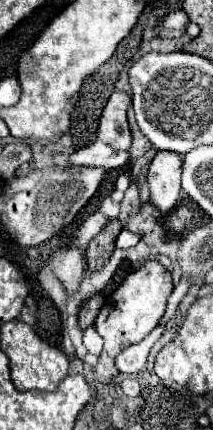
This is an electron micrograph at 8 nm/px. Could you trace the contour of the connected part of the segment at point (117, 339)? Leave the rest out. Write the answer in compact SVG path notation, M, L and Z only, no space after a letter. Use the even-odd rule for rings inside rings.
M148 260L140 270L128 274L124 282L106 298L94 326L98 328L98 334L104 338L104 350L100 356L100 362L94 368L94 378L98 382L110 384L114 376L118 376L118 368L114 366L114 356L130 346L146 338L162 318L166 310L166 300L172 294L174 284L172 284L172 274L162 266L158 260Z

